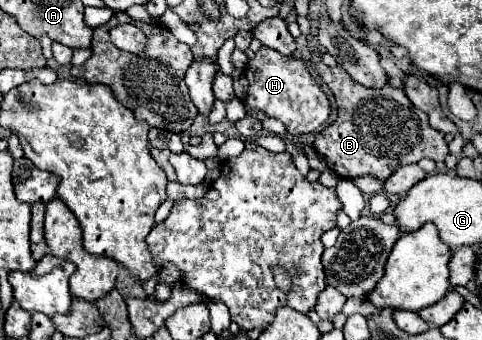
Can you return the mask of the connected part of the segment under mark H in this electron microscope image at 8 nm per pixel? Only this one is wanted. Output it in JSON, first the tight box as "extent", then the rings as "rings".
{"extent":[245,46,331,136],"rings":[[[261,46],[261,50],[249,60],[245,76],[249,80],[247,106],[263,110],[267,116],[281,120],[289,134],[301,136],[307,132],[317,132],[327,122],[331,114],[329,100],[313,80],[303,60],[295,60],[293,56],[281,56],[273,48]]]}

